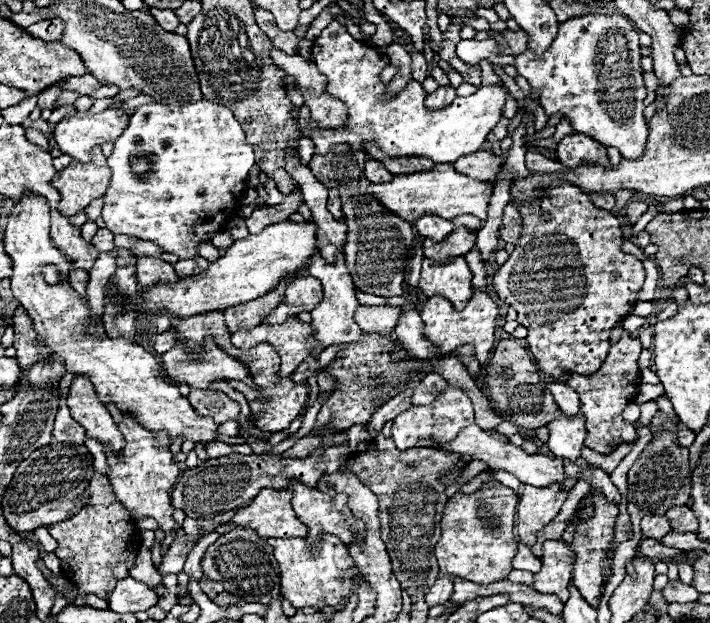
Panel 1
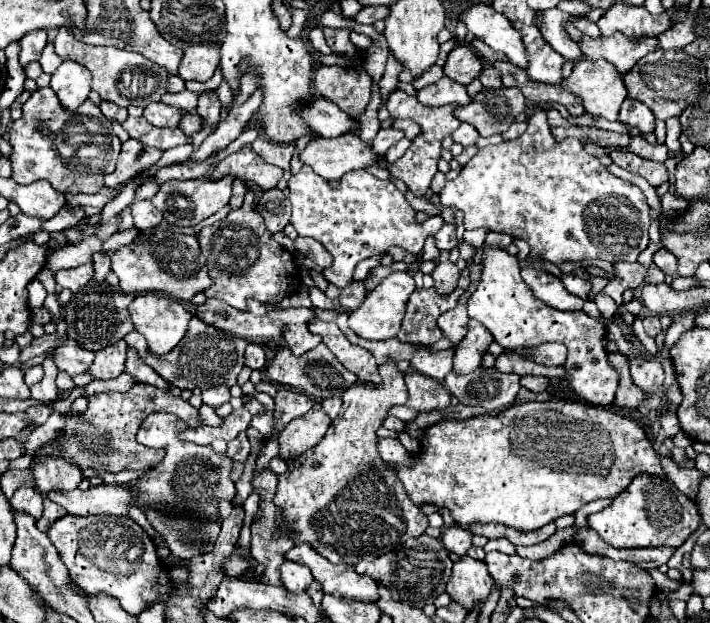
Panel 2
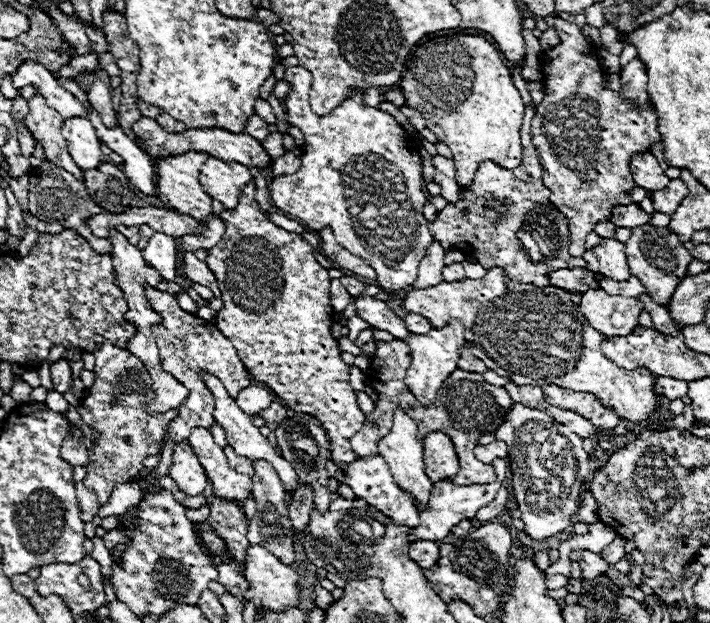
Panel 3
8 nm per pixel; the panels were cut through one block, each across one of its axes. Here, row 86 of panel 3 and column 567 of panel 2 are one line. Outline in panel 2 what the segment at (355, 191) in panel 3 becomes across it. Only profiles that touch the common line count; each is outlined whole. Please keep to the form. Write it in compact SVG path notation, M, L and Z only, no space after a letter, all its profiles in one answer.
M522 268L522 278L528 284L528 288L534 292L534 298L542 300L548 306L554 306L555 309L562 311L581 310L584 306L584 300L570 294L564 284L560 282L560 278L544 272L544 270L536 270L536 268Z

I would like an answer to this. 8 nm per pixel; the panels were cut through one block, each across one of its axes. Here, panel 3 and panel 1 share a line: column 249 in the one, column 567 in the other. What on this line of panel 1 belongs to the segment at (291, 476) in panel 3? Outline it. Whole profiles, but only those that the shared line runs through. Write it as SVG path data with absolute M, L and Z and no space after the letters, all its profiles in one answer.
M560 414L546 426L550 430L548 448L556 458L568 458L568 460L580 458L580 450L586 440L584 420L580 416Z

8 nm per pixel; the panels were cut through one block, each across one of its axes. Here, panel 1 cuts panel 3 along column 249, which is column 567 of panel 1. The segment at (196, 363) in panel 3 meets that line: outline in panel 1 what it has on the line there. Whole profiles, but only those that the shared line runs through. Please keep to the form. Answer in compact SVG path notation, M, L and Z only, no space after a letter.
M624 330L622 338L610 346L606 360L596 374L592 374L592 376L580 376L576 372L566 374L564 384L578 392L580 412L586 416L586 430L588 430L586 446L600 454L606 454L610 450L610 446L618 444L620 438L622 438L622 442L636 440L634 426L622 418L622 410L634 400L634 394L638 390L638 376L640 376L638 356L640 356L640 352L642 352L640 340L632 338L630 332Z

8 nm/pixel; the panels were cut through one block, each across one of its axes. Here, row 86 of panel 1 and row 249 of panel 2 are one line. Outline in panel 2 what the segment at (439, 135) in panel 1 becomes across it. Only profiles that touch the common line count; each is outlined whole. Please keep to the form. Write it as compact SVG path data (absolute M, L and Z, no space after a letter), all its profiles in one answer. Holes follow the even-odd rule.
M302 166L288 182L292 220L298 236L318 240L334 258L334 264L324 272L324 278L336 286L348 286L356 264L370 256L384 254L390 246L400 246L410 254L422 254L424 240L434 236L442 226L442 216L430 216L424 222L416 222L416 212L406 202L404 194L386 180L374 178L366 170L344 174L338 188L332 188L310 166ZM482 248L480 264L482 276L476 292L468 298L468 316L482 322L494 340L506 350L530 348L542 342L562 342L568 348L564 368L568 370L568 384L572 392L580 400L594 406L612 404L618 386L618 374L614 374L614 368L608 364L608 354L602 348L604 326L586 316L582 310L562 312L538 302L522 282L516 256L510 256L504 248Z

